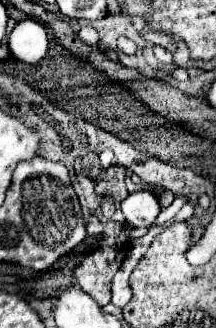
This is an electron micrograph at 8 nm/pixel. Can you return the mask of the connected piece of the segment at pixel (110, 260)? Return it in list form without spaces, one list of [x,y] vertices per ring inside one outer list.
[[[92,215],[86,223],[86,231],[90,235],[102,235],[96,251],[92,251],[76,269],[74,269],[74,279],[76,283],[90,295],[96,299],[96,303],[100,307],[106,307],[110,303],[110,283],[112,283],[112,277],[116,275],[116,271],[120,269],[124,257],[128,255],[128,233],[130,233],[130,227],[126,223],[116,223],[116,221],[98,221],[96,215]]]

